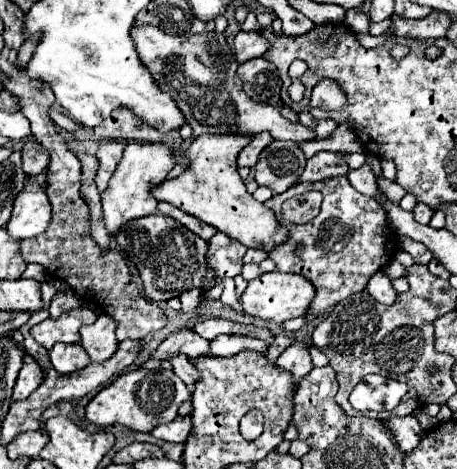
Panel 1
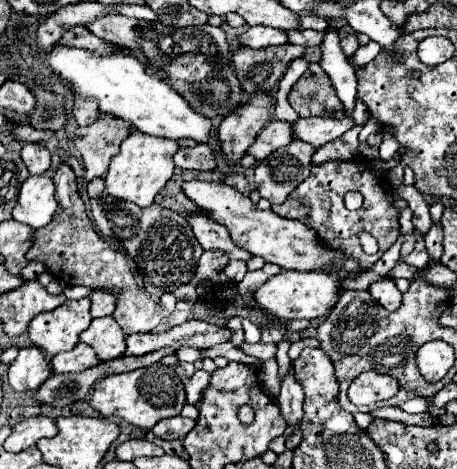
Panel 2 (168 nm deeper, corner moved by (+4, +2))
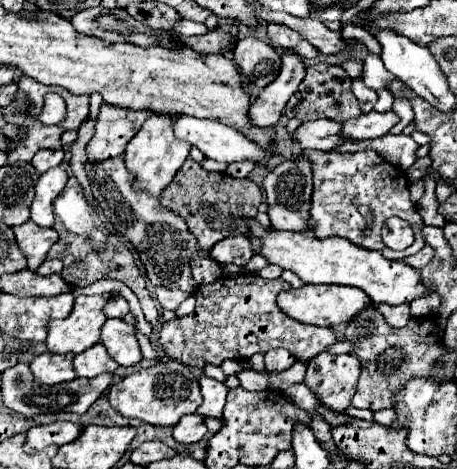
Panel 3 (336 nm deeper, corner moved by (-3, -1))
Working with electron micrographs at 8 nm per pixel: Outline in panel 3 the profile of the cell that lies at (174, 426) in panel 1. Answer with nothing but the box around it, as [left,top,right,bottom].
[173,414,207,444]

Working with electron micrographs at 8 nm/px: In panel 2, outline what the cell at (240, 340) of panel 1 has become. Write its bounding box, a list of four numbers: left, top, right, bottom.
[242,343,276,361]

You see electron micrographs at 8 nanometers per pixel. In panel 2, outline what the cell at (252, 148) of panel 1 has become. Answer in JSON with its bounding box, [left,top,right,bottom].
[248,121,294,159]

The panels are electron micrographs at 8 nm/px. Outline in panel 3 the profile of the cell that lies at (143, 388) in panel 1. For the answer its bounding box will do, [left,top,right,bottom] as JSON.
[107,360,201,426]

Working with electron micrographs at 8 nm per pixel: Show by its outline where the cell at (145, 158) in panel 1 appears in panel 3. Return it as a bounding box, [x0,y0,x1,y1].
[125,114,189,198]

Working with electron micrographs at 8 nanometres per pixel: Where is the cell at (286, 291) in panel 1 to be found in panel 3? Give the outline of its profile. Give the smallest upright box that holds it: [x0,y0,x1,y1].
[277,284,371,326]

